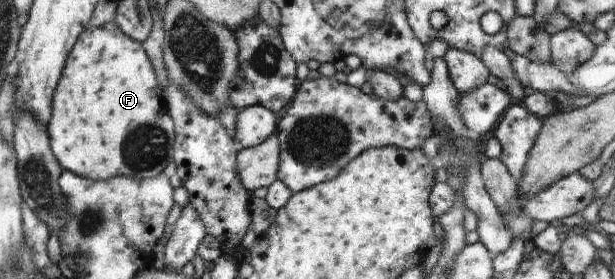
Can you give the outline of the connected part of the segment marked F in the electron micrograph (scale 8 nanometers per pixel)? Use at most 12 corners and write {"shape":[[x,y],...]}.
{"shape":[[89,25],[47,124],[62,170],[143,180],[174,120],[141,43]]}

